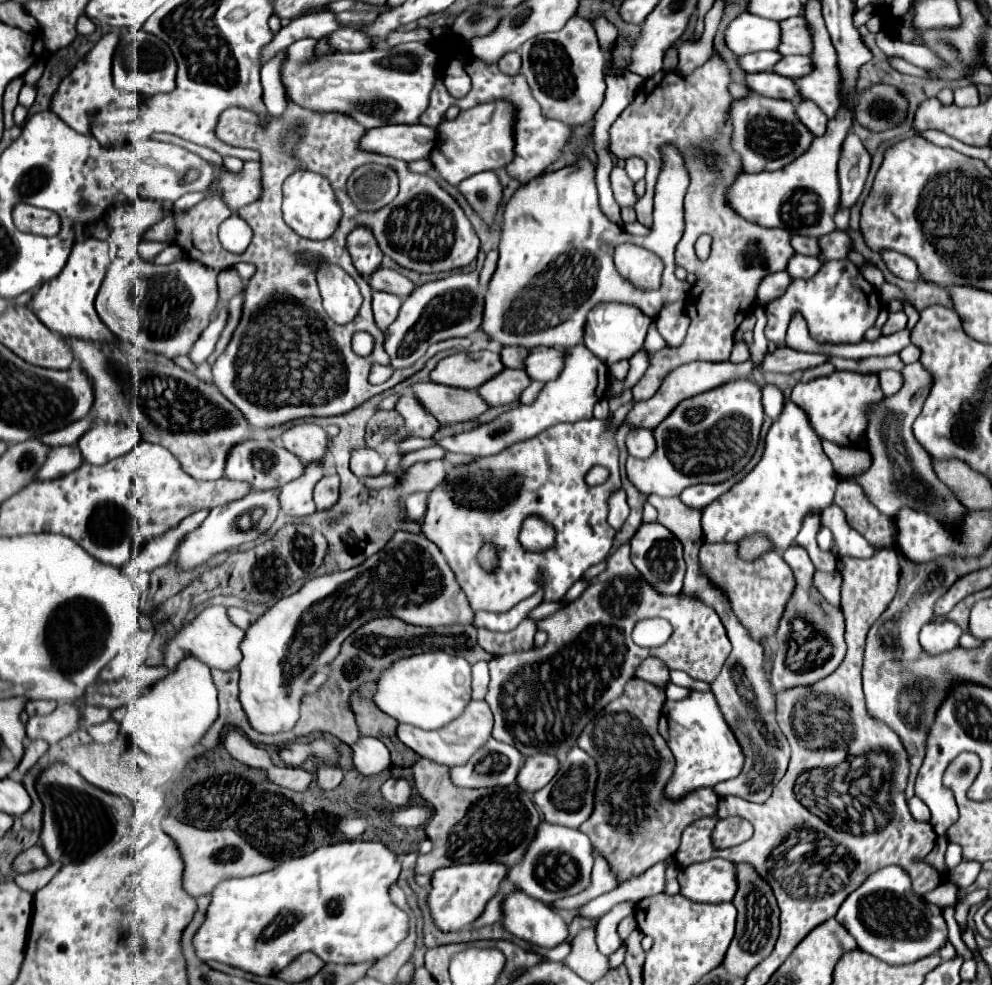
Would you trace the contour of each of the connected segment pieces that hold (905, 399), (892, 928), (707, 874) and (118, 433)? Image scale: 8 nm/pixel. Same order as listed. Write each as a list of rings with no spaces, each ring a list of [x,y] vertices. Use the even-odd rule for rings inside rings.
[[[920,361],[910,363],[902,369],[904,375],[904,387],[894,397],[886,397],[880,405],[872,409],[870,417],[870,455],[874,459],[872,467],[858,477],[852,477],[848,481],[862,487],[862,491],[868,495],[870,503],[882,511],[888,517],[894,517],[896,511],[902,505],[926,509],[930,515],[936,515],[938,519],[948,521],[950,525],[956,523],[956,519],[962,515],[964,507],[958,503],[958,499],[952,495],[952,491],[936,477],[932,469],[932,459],[928,453],[922,451],[918,441],[912,433],[906,433],[906,411],[916,411],[916,405],[924,405],[928,391],[932,389],[932,375],[924,371],[924,365]]]
[[[890,865],[872,873],[852,891],[836,913],[836,921],[856,939],[858,947],[888,965],[906,965],[938,951],[948,939],[946,921],[932,903],[912,891],[912,883],[902,867]]]
[[[710,859],[694,863],[678,873],[682,895],[700,903],[732,901],[738,887],[738,871],[734,863]]]
[[[92,425],[78,441],[78,449],[86,463],[104,465],[126,455],[140,441],[134,425]]]

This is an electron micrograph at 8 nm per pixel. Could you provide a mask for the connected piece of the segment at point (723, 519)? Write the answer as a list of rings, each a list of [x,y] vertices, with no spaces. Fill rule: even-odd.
[[[786,401],[782,415],[772,423],[766,435],[766,449],[760,463],[740,483],[720,495],[720,499],[702,509],[704,541],[740,541],[744,535],[760,531],[768,535],[776,551],[782,553],[794,545],[802,517],[808,511],[818,511],[832,503],[836,485],[838,475],[822,451],[808,417],[800,407]]]

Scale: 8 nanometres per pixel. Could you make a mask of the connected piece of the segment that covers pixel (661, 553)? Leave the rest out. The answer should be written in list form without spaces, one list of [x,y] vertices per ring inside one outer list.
[[[642,523],[636,535],[630,541],[632,545],[632,563],[642,573],[642,577],[660,593],[660,595],[680,595],[682,579],[684,579],[684,559],[682,559],[682,543],[660,523]]]

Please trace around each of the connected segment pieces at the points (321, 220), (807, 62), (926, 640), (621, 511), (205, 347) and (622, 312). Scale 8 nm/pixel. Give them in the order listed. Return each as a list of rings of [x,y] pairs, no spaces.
[[[296,169],[284,181],[282,191],[284,191],[284,203],[282,203],[284,221],[298,235],[308,237],[308,239],[328,239],[336,231],[338,221],[340,221],[340,207],[336,203],[336,197],[334,197],[334,191],[332,191],[328,179],[324,179],[320,173]]]
[[[784,57],[784,59],[774,67],[774,71],[780,73],[780,75],[798,79],[800,75],[808,75],[808,71],[812,71],[812,67],[814,67],[814,63],[812,63],[810,57]]]
[[[952,621],[928,623],[920,631],[920,645],[928,655],[940,655],[944,651],[952,651],[960,647],[958,643],[960,635],[962,635],[962,629]]]
[[[620,489],[616,491],[610,501],[608,501],[608,507],[610,507],[610,513],[608,513],[608,523],[620,531],[620,527],[624,525],[626,517],[628,517],[628,503],[626,503],[626,493]]]
[[[224,307],[224,309],[218,311],[216,319],[206,327],[206,331],[200,335],[198,343],[194,345],[194,349],[192,349],[192,353],[190,353],[190,359],[192,359],[194,363],[204,363],[204,361],[210,357],[210,353],[214,351],[214,347],[216,347],[216,343],[218,343],[218,339],[220,339],[222,329],[226,327],[226,321],[228,321],[228,309]]]
[[[600,303],[594,307],[588,315],[586,329],[584,329],[584,345],[608,367],[630,359],[634,353],[638,353],[644,345],[646,339],[646,329],[650,325],[650,317],[644,315],[640,309],[632,305],[622,305],[622,303]]]

